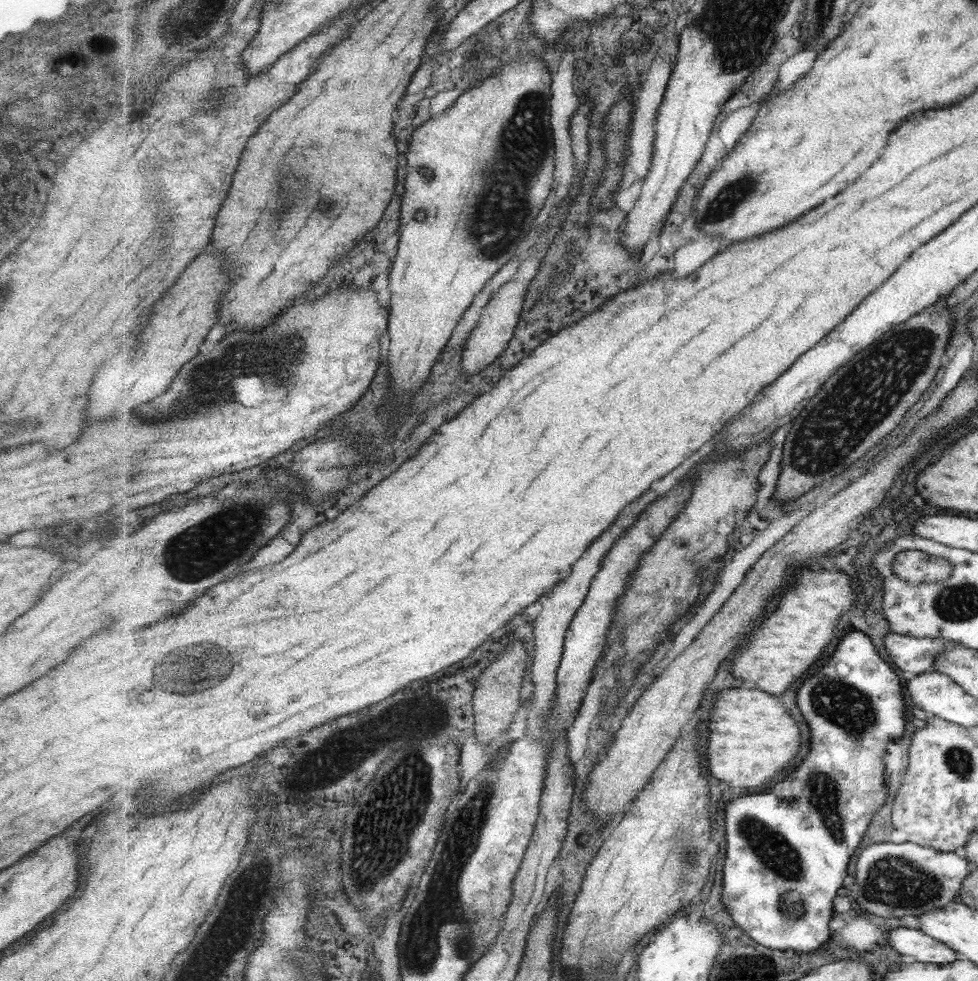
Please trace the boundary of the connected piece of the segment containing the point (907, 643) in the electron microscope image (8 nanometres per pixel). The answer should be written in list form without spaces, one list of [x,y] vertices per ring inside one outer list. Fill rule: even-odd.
[[[893,632],[885,638],[885,648],[891,664],[909,677],[938,671],[939,654],[959,645],[941,637],[917,638]]]

